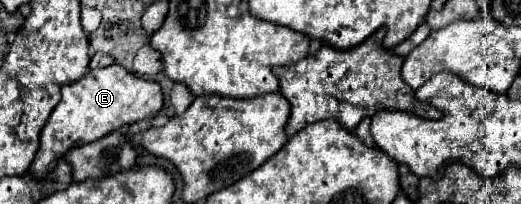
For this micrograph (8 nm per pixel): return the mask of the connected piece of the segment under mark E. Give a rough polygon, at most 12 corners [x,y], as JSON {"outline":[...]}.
{"outline":[[121,65],[61,87],[29,167],[47,177],[73,147],[163,107]]}

